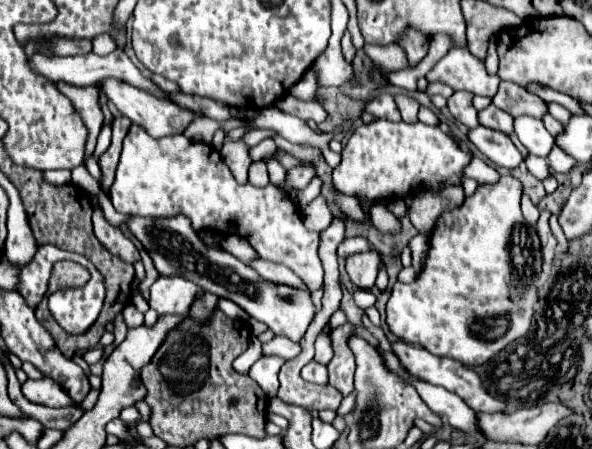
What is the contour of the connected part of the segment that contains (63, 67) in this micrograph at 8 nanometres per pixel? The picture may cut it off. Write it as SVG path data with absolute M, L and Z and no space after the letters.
M117 48L115 52L107 54L107 56L97 56L93 52L89 54L79 54L79 56L45 56L45 54L35 54L33 58L29 58L29 66L33 68L33 72L37 72L39 76L51 80L53 84L57 82L67 82L67 84L75 84L75 86L91 86L91 84L97 84L99 80L111 76L111 78L117 78L117 80L123 80L123 82L129 82L141 90L147 90L151 92L153 96L161 96L161 98L169 98L167 92L163 92L151 78L145 78L139 68L131 62L131 58L125 54L123 48Z

